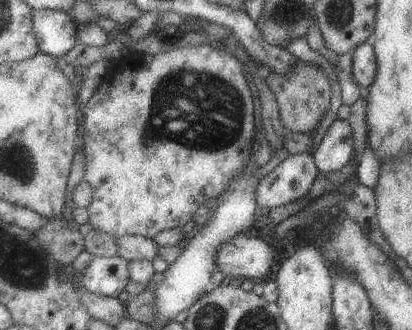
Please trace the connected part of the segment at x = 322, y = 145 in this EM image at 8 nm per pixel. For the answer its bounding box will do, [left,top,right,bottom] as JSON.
[312,118,353,173]

